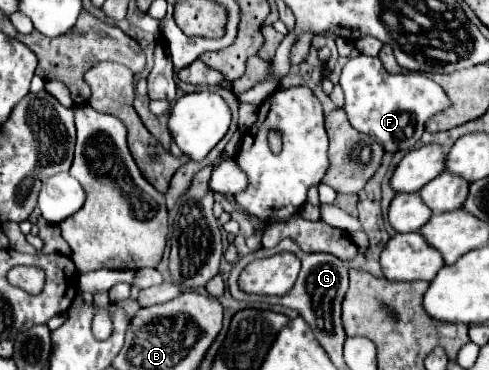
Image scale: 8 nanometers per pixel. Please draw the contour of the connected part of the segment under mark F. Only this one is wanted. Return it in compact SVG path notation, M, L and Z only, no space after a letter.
M358 55L350 57L340 75L340 87L344 89L344 111L348 121L362 133L376 139L386 151L412 149L430 117L450 107L446 91L424 73L388 73L378 57Z

